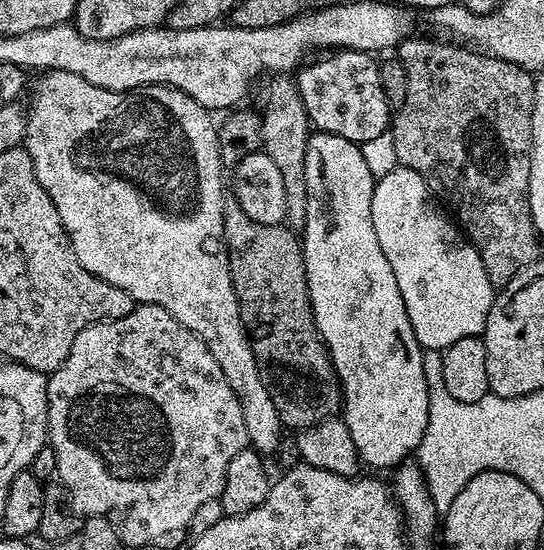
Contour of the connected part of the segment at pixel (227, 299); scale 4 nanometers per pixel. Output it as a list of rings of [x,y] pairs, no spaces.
[[[49,69],[38,74],[39,77],[35,81],[35,90],[31,93],[31,105],[27,115],[27,130],[23,135],[23,145],[28,155],[33,159],[33,171],[37,175],[37,183],[41,183],[41,187],[45,187],[45,191],[49,195],[49,199],[53,199],[53,207],[57,207],[57,215],[61,215],[61,223],[67,232],[67,238],[71,241],[73,251],[77,255],[77,259],[81,263],[81,267],[85,267],[85,271],[89,271],[93,275],[100,277],[105,283],[113,283],[113,287],[121,287],[121,291],[128,293],[137,303],[144,305],[156,305],[165,311],[169,311],[169,315],[173,315],[173,319],[177,319],[177,323],[181,323],[181,327],[189,327],[189,331],[193,331],[193,335],[197,335],[197,339],[201,339],[201,343],[205,343],[205,347],[209,347],[209,355],[213,355],[213,359],[217,359],[217,367],[221,367],[221,372],[225,375],[225,380],[229,383],[229,387],[233,387],[233,395],[237,395],[237,403],[241,403],[241,415],[245,418],[245,435],[247,436],[247,444],[257,453],[264,455],[274,455],[278,449],[285,434],[285,426],[281,415],[277,415],[277,407],[273,403],[269,391],[265,391],[265,383],[261,379],[261,375],[257,371],[257,359],[253,355],[253,347],[247,340],[247,332],[243,329],[243,320],[239,314],[239,300],[235,294],[233,287],[233,279],[229,271],[229,263],[227,262],[227,251],[223,244],[223,203],[225,194],[223,194],[223,185],[225,189],[225,177],[223,181],[223,172],[225,166],[223,158],[219,155],[219,130],[216,122],[211,122],[212,114],[205,108],[201,107],[189,95],[185,95],[179,89],[171,89],[168,85],[146,85],[140,89],[130,89],[124,93],[117,91],[105,91],[101,87],[93,87],[93,83],[89,83],[81,75],[73,75],[73,71],[61,71],[60,69]]]

